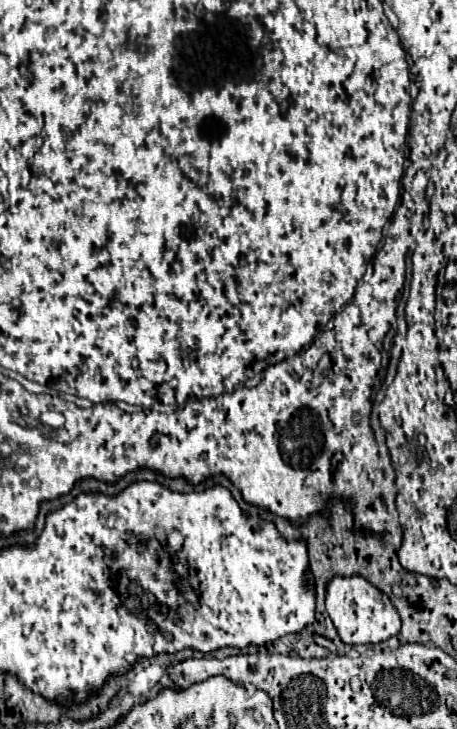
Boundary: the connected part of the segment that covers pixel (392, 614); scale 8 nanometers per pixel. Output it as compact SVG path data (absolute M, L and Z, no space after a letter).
M334 577L326 589L328 615L346 645L366 645L390 639L400 631L400 617L386 593L370 585L364 577Z

